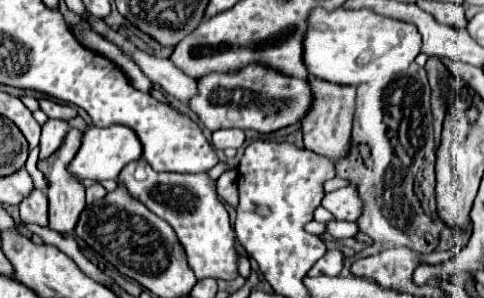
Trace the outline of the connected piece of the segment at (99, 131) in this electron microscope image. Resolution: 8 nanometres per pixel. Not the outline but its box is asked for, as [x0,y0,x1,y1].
[68,126,142,182]

